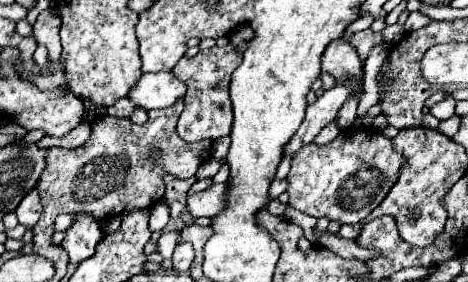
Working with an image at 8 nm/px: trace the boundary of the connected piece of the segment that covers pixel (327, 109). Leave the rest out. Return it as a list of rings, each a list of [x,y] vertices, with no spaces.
[[[334,85],[334,89],[324,91],[316,103],[306,107],[306,117],[300,125],[300,129],[296,131],[296,135],[290,139],[290,143],[284,149],[284,155],[294,155],[296,151],[300,151],[304,145],[312,143],[314,137],[320,133],[320,129],[324,125],[328,125],[330,121],[336,119],[336,113],[340,109],[340,105],[348,99],[350,89],[344,85]]]

